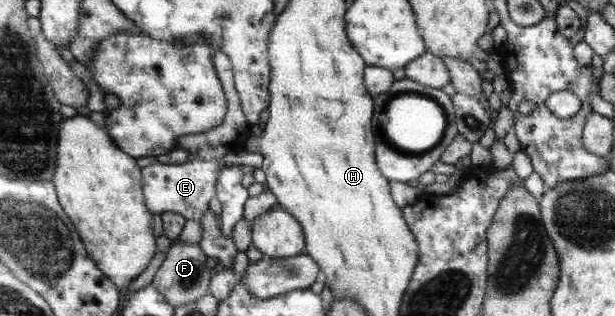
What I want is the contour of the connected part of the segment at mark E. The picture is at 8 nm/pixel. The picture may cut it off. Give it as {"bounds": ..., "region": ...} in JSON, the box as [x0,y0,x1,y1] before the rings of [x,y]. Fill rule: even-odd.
{"bounds":[142,48,249,221],"region":[[[215,48],[212,56],[214,70],[218,80],[224,89],[225,98],[228,101],[228,110],[220,124],[207,131],[179,136],[177,146],[192,155],[192,160],[184,164],[163,165],[155,163],[150,167],[142,168],[142,193],[145,194],[145,206],[154,214],[171,212],[183,216],[185,220],[200,221],[204,212],[208,210],[208,201],[215,196],[216,178],[219,167],[216,159],[224,155],[244,150],[244,140],[248,132],[249,124],[242,114],[241,101],[234,88],[233,67],[226,53]]]}

